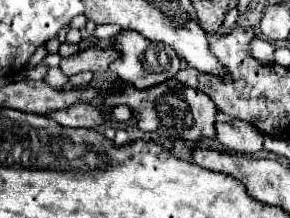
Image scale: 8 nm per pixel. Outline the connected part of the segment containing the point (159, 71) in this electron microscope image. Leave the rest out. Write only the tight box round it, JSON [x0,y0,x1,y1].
[109,30,179,88]

